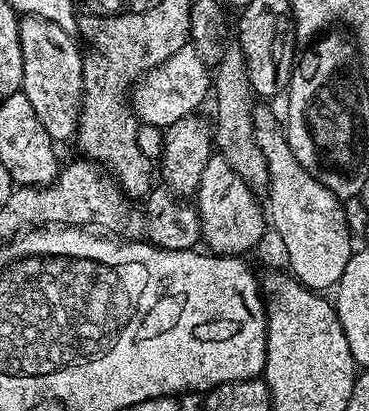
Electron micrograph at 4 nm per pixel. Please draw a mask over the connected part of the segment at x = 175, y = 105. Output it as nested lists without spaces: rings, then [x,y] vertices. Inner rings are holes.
[[[193,45],[182,47],[161,67],[154,67],[134,84],[129,95],[129,103],[140,124],[157,126],[162,129],[173,125],[175,121],[194,115],[203,102],[208,102],[209,92],[213,87],[213,75],[209,70],[208,60],[199,55]]]

